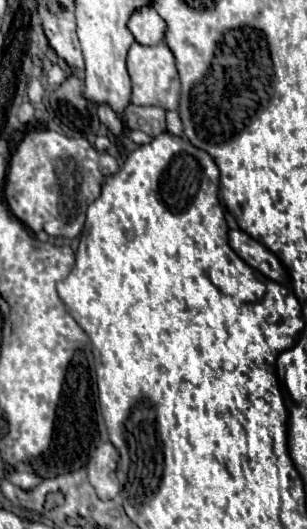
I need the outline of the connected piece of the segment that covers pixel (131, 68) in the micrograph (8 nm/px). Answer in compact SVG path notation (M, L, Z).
M134 43L128 51L128 73L132 79L132 103L134 105L156 105L166 111L178 109L180 79L178 79L178 71L174 65L174 55L170 53L166 43L158 43L154 47Z

